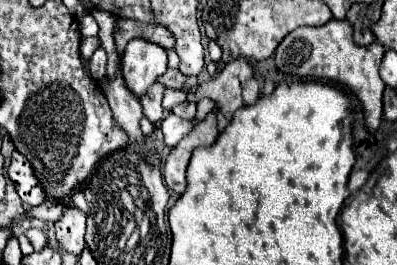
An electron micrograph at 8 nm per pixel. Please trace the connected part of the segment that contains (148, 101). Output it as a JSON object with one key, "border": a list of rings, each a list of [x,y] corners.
{"border":[[[155,82],[147,94],[141,98],[141,106],[143,106],[143,114],[153,122],[157,124],[161,118],[163,118],[163,106],[161,106],[161,100],[163,100],[163,92],[167,90],[165,84],[161,82]]]}

